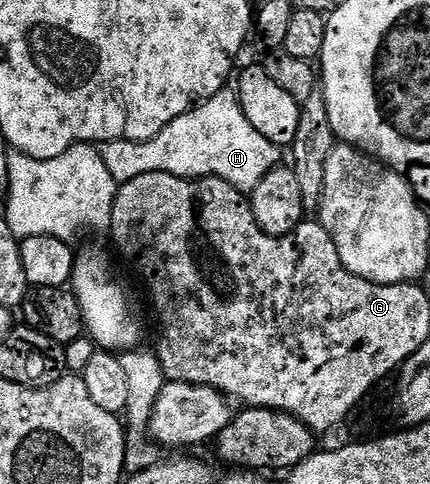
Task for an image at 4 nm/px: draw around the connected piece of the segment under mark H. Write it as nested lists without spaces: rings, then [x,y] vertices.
[[[232,89],[197,103],[152,139],[141,143],[115,139],[99,144],[98,150],[117,185],[134,181],[134,177],[142,177],[142,173],[170,173],[179,179],[221,179],[245,193],[251,193],[258,181],[277,167],[282,155],[281,148],[266,141],[266,137],[246,121]]]

